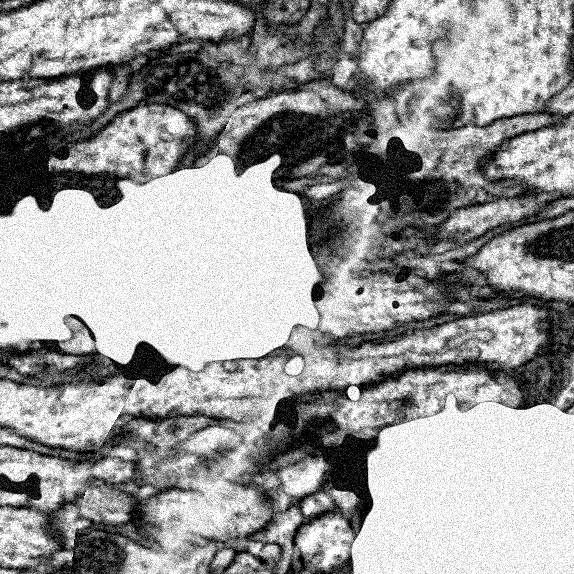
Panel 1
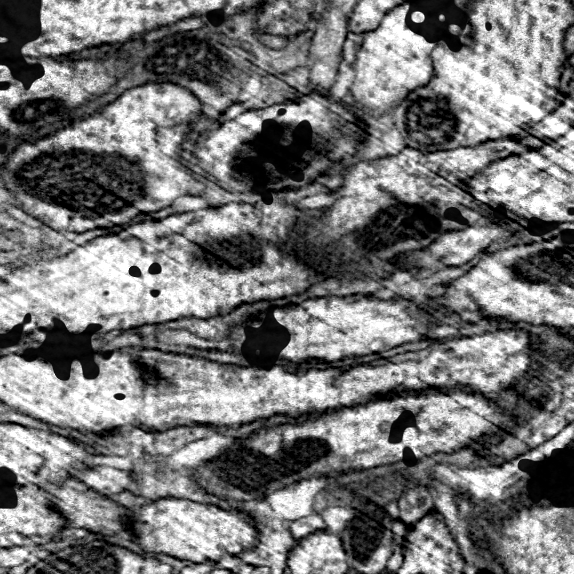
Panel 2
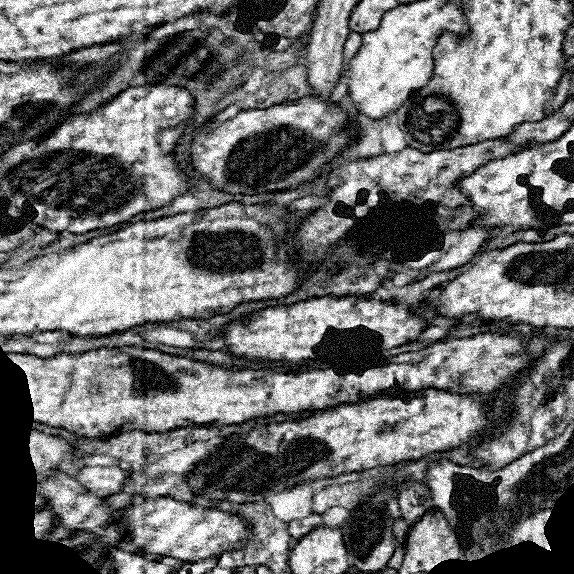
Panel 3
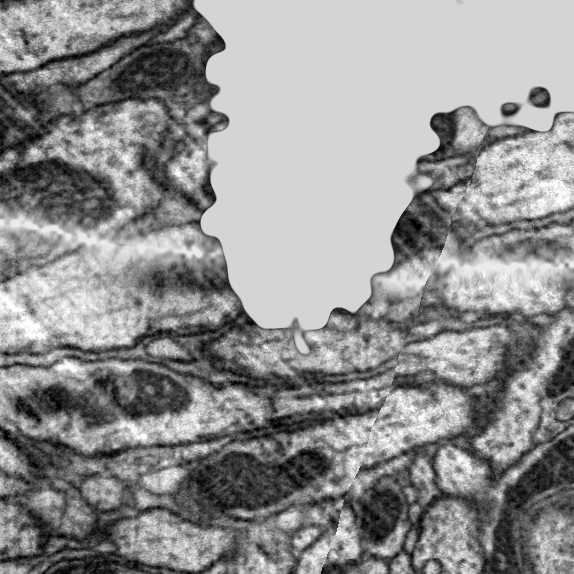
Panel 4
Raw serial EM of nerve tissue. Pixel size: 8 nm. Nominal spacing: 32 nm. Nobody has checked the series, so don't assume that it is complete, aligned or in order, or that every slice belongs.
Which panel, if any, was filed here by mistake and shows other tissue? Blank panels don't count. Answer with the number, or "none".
none

